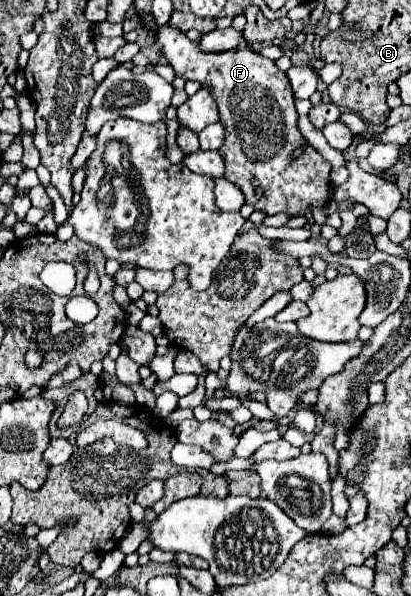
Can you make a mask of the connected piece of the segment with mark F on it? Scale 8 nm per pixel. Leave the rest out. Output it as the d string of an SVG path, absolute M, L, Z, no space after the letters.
M147 20L147 28L153 36L157 36L159 44L163 46L163 54L167 62L173 66L173 70L183 76L185 80L197 80L199 84L207 86L217 100L221 124L225 128L225 144L219 150L225 160L225 178L241 188L245 194L245 202L255 206L255 210L263 210L267 214L279 214L287 212L291 216L303 216L307 206L325 206L329 202L329 170L331 164L323 160L323 156L313 148L305 146L305 154L299 158L293 158L293 148L299 148L303 144L303 134L297 128L297 110L293 106L293 92L289 86L289 80L285 72L281 72L273 60L263 58L259 52L253 52L249 48L235 48L221 54L209 54L201 52L199 44L191 42L181 30L175 30L171 26L157 26L155 20Z

